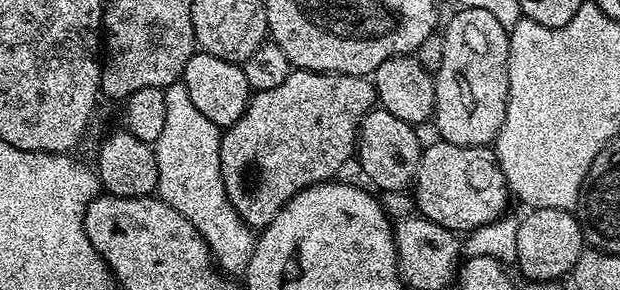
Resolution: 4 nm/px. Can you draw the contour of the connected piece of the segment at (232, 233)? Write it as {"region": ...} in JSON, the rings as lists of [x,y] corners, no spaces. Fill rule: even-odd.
{"region":[[[182,83],[167,86],[163,94],[165,127],[161,127],[161,135],[153,142],[159,172],[157,196],[193,223],[224,274],[246,274],[257,233],[237,215],[233,203],[229,203],[229,195],[225,195],[225,183],[221,179],[221,131],[193,107],[193,99],[189,99],[189,91],[185,91]]]}

